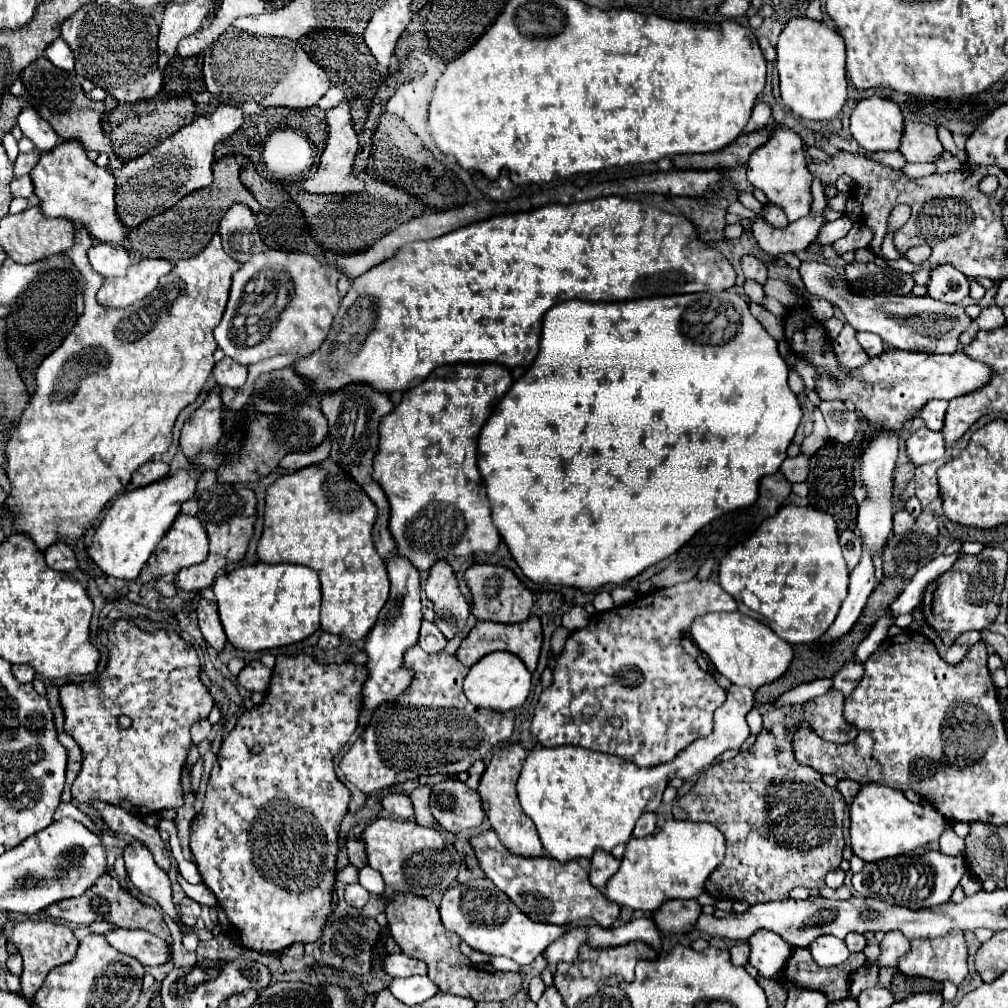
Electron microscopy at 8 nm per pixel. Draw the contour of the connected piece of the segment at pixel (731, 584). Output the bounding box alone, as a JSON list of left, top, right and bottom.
[719,504,849,644]

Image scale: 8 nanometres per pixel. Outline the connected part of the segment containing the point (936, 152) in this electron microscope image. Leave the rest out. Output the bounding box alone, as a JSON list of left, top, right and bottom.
[899,121,943,162]

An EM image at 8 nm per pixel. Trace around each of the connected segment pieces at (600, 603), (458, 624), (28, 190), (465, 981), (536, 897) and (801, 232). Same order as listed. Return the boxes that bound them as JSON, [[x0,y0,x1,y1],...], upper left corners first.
[[593,590,613,612],[425,560,471,638],[11,176,33,198],[385,892,521,1000],[469,830,619,928],[751,214,825,254]]

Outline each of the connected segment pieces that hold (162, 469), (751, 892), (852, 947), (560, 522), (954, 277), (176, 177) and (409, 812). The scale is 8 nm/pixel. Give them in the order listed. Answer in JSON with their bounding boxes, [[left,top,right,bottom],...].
[[131,460,169,486],[673,688,857,904],[845,934,865,952],[479,290,801,592],[927,264,969,302],[115,104,243,228],[381,794,413,818]]

